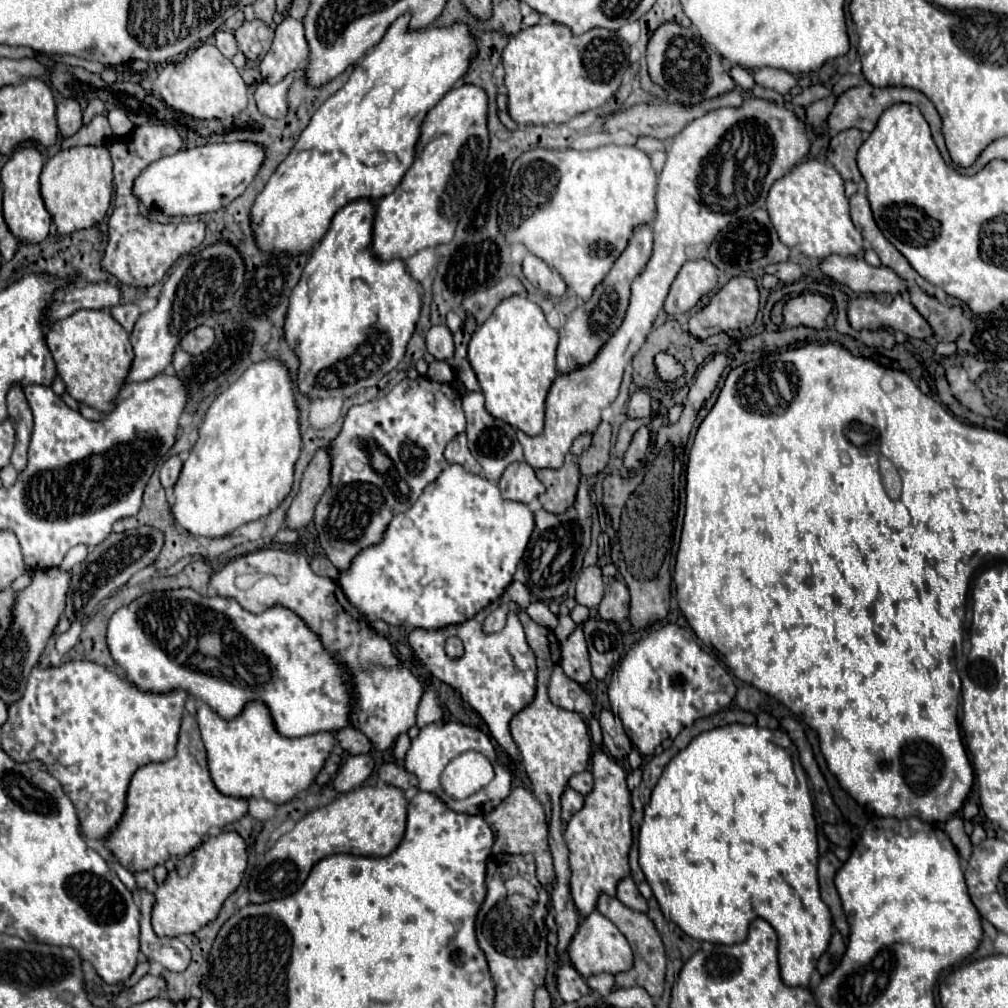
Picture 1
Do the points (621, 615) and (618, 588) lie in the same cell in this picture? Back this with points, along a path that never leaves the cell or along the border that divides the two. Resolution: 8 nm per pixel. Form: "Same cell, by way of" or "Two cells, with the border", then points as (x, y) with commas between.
Same cell, by way of (618, 601)

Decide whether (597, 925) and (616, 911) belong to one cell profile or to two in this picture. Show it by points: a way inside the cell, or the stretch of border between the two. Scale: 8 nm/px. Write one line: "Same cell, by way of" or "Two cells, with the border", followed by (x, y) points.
Two cells, with the border (596, 908), (599, 913), (602, 913), (609, 921), (612, 921), (615, 927), (621, 931), (633, 952), (631, 968), (614, 974)

